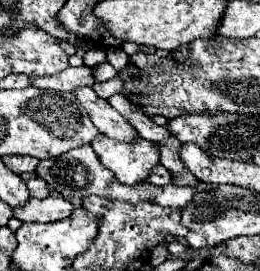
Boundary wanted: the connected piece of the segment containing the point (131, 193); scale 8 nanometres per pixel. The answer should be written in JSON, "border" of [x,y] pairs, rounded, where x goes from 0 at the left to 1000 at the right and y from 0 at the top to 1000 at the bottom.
{"border":[[[338,531],[315,539],[315,546],[292,546],[277,561],[254,561],[246,576],[223,576],[223,583],[200,583],[200,590],[162,590],[138,620],[138,642],[192,686],[192,701],[208,701],[215,716],[231,716],[238,731],[254,731],[269,745],[300,745],[300,738],[323,738],[338,723],[385,723],[385,731],[408,731],[408,738],[462,738],[462,745],[500,745],[500,753],[577,738],[577,745],[615,753],[631,768],[708,775],[754,716],[815,701],[815,694],[800,694],[800,679],[769,679],[769,672],[754,686],[685,686],[685,679],[654,672],[623,694],[585,686],[562,664],[538,664],[523,679],[462,679],[446,664],[446,649],[431,649],[431,635],[415,635],[385,605],[377,576],[362,568],[354,539],[338,539]]]}

